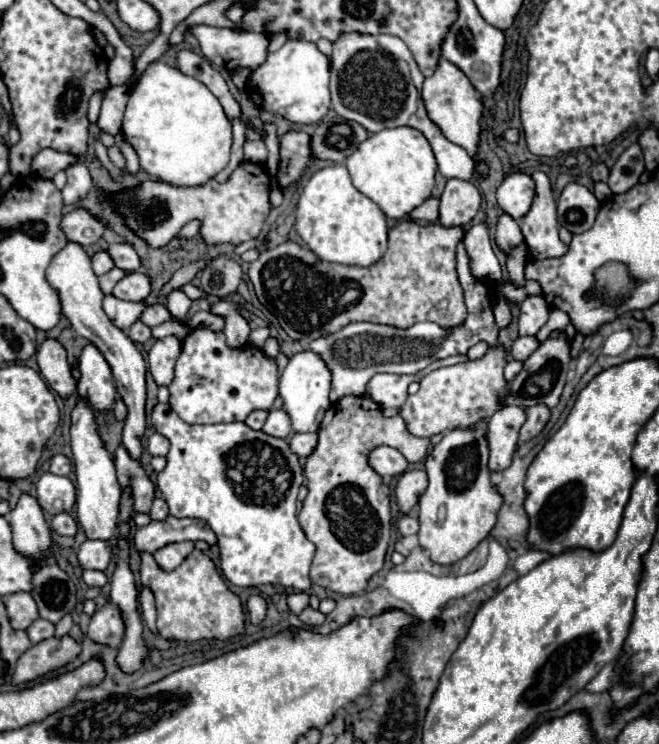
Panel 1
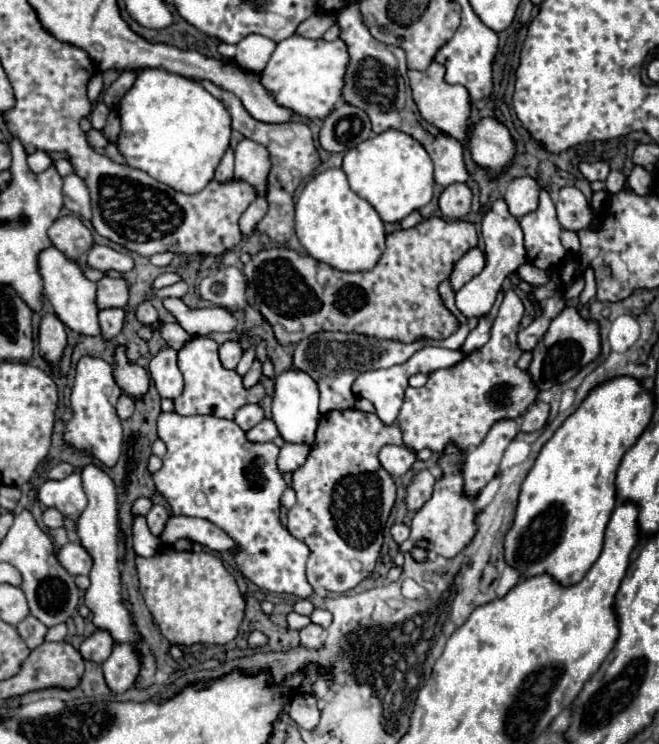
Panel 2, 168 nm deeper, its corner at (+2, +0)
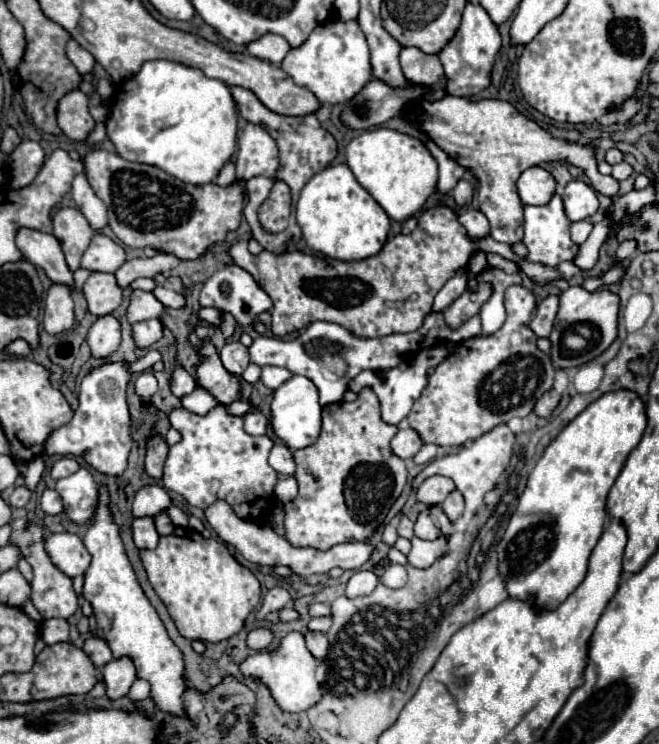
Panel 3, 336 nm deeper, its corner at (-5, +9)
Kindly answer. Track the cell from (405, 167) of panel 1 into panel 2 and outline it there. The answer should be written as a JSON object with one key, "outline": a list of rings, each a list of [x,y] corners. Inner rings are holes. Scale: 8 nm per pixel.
{"outline":[[[387,130],[351,148],[343,158],[343,172],[351,190],[367,200],[383,222],[401,222],[433,198],[431,158],[417,140],[399,130]]]}

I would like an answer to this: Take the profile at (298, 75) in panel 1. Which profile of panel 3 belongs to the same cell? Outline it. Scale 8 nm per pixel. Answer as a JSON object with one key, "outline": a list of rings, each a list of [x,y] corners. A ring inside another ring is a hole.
{"outline":[[[326,21],[318,25],[302,43],[302,47],[292,47],[280,67],[298,83],[316,95],[320,103],[346,103],[352,99],[370,79],[370,53],[366,37],[362,35],[356,21]]]}

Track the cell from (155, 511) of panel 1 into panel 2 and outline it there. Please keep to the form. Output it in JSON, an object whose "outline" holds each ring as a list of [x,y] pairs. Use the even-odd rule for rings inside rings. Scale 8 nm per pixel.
{"outline":[[[153,506],[145,518],[147,518],[147,524],[149,524],[151,534],[161,536],[161,532],[163,532],[167,520],[169,520],[169,514],[167,514],[167,510],[163,506]]]}

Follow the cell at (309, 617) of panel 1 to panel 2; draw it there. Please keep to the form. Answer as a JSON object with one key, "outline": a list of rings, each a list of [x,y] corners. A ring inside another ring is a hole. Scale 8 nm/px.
{"outline":[[[309,624],[307,628],[299,630],[301,646],[307,650],[319,650],[321,648],[321,632],[323,632],[323,628],[317,624]]]}

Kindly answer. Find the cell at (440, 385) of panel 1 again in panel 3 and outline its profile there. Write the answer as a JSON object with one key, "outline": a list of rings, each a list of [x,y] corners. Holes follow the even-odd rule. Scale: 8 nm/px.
{"outline":[[[522,285],[508,287],[504,295],[504,305],[506,305],[508,317],[506,317],[506,323],[494,335],[488,335],[488,337],[478,335],[474,339],[466,339],[454,345],[454,353],[446,357],[428,377],[428,385],[424,387],[422,395],[414,401],[414,407],[408,413],[408,423],[420,435],[422,443],[434,443],[442,447],[460,447],[468,441],[482,437],[486,431],[494,429],[496,425],[508,423],[512,417],[526,417],[534,409],[534,403],[538,401],[538,391],[540,391],[540,397],[546,391],[550,391],[554,383],[554,367],[552,367],[550,355],[542,353],[536,347],[536,335],[528,327],[536,307],[532,291]]]}

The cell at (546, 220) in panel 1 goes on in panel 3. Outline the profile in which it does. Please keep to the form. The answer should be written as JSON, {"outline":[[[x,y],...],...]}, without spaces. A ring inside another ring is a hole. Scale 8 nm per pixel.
{"outline":[[[554,195],[550,203],[540,207],[526,207],[524,209],[524,239],[522,243],[528,247],[528,261],[544,263],[544,265],[558,265],[562,261],[570,261],[576,255],[578,245],[570,239],[570,221],[564,213],[562,197]]]}

